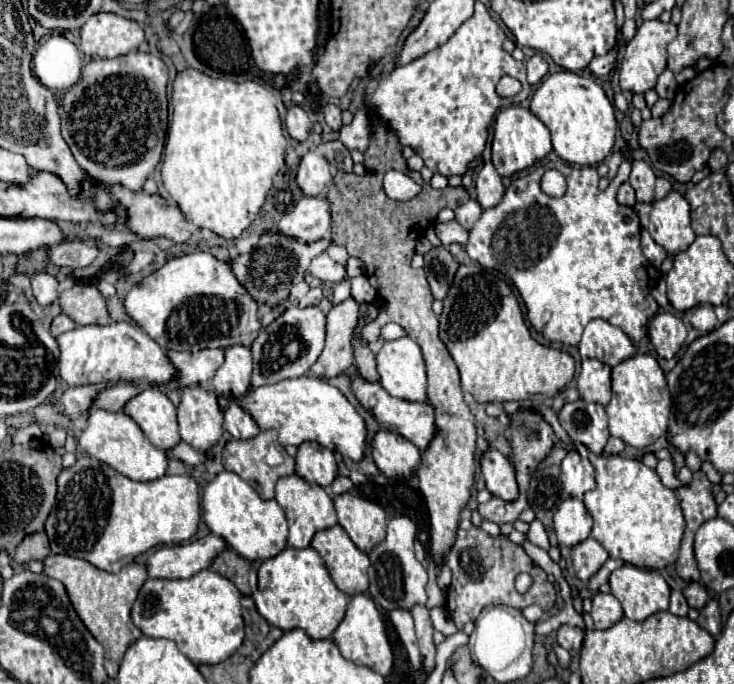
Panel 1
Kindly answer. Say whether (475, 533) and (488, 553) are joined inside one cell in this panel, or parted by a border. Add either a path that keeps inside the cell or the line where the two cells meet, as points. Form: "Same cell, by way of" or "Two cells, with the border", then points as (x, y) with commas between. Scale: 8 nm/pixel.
Same cell, by way of (480, 542)

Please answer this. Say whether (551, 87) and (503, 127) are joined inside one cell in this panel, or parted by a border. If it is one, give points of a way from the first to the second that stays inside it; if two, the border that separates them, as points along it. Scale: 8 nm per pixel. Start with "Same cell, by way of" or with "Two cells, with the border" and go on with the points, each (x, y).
Two cells, with the border (527, 105), (532, 114), (548, 126), (548, 130), (551, 132), (553, 150)

